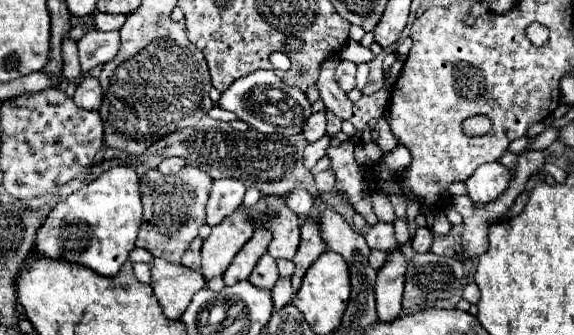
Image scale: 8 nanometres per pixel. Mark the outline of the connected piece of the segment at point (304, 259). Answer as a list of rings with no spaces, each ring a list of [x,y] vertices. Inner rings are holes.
[[[308,216],[304,220],[304,224],[300,226],[300,246],[298,246],[298,252],[294,256],[294,264],[296,264],[296,270],[292,276],[292,288],[294,290],[300,288],[306,270],[312,266],[312,262],[322,252],[326,252],[326,242],[322,240],[322,236],[318,232],[318,218]]]

